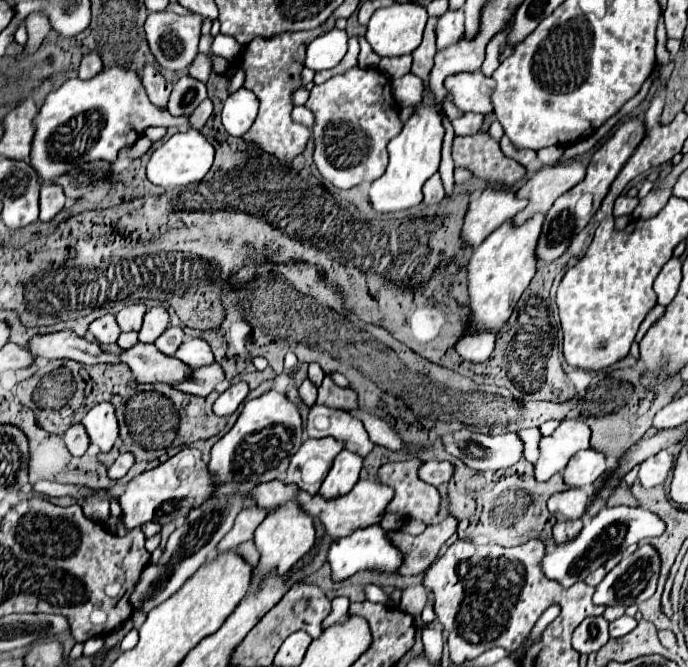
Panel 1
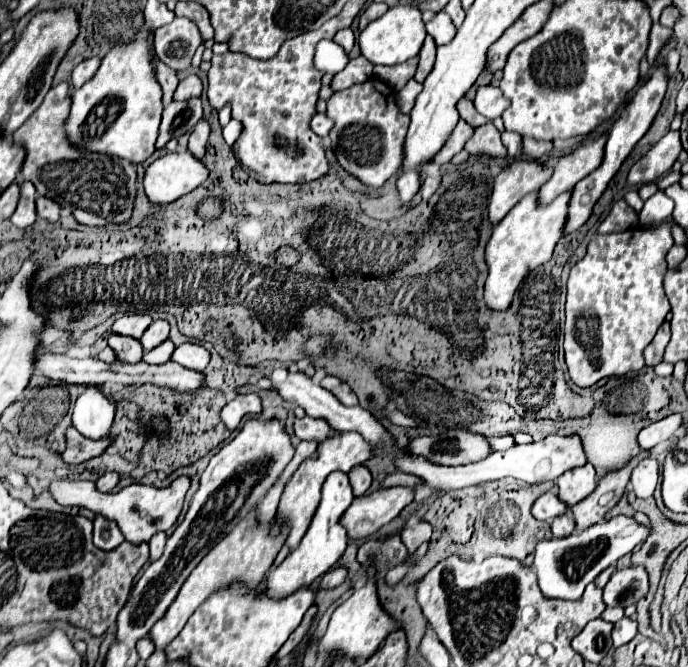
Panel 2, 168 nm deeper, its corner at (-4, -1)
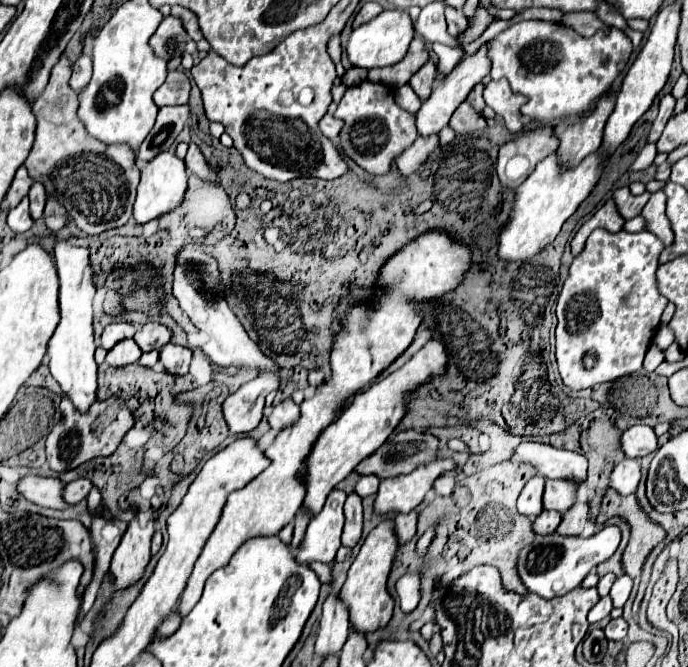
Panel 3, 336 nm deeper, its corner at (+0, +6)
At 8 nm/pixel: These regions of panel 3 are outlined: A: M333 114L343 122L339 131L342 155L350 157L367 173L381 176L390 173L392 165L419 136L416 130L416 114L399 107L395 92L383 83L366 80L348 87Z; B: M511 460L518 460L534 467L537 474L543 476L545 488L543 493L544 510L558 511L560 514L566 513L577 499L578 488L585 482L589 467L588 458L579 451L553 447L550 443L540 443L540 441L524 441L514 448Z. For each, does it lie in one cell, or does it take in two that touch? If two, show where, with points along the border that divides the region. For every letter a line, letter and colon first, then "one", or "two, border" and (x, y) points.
A: one
B: two, border (546, 480), (548, 478), (573, 477), (581, 482)

